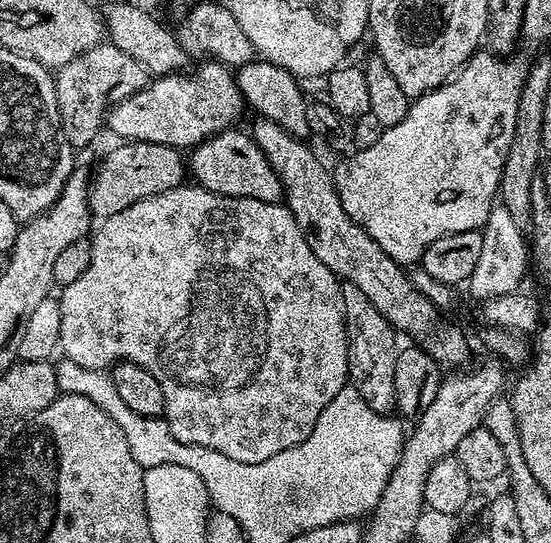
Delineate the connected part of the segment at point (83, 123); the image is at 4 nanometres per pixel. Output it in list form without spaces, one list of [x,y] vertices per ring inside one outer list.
[[[102,44],[83,52],[83,56],[75,56],[75,60],[71,60],[71,64],[60,67],[56,71],[55,81],[57,83],[57,107],[61,117],[61,127],[69,143],[75,148],[81,148],[81,146],[87,145],[100,130],[103,130],[111,103],[122,102],[127,100],[127,96],[139,92],[144,86],[149,85],[151,75],[143,68],[143,64],[139,64],[139,60],[131,60],[131,56],[127,56],[127,52],[123,52],[112,44]]]

